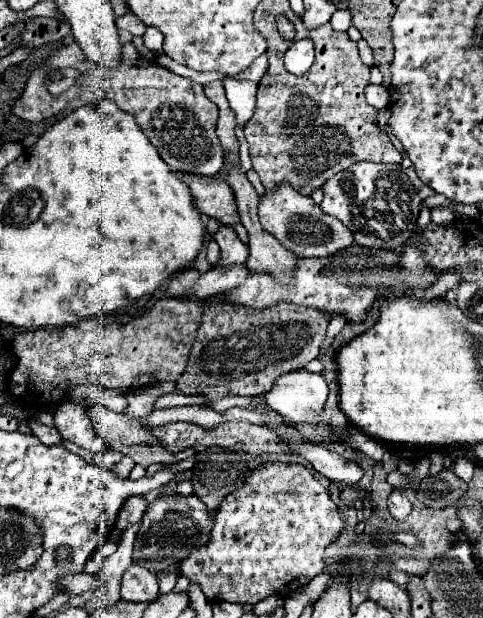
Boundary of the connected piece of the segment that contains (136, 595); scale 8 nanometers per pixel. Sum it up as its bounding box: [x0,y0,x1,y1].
[121,564,159,602]

